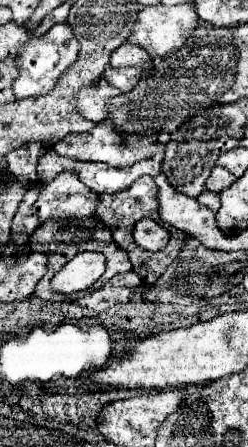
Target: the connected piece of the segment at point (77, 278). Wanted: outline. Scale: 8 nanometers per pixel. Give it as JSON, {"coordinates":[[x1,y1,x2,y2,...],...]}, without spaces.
{"coordinates":[[80,253,64,265,52,279,52,287,60,293,78,293,100,279,100,253]]}

